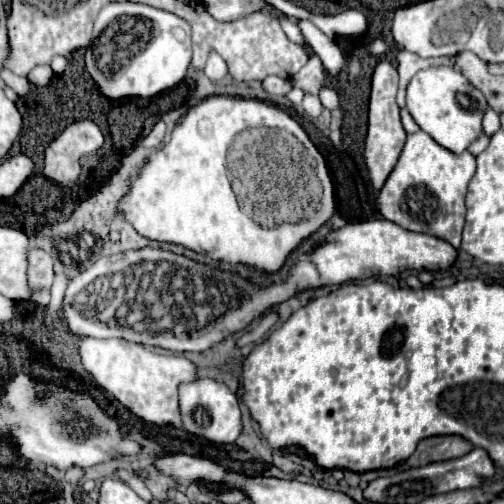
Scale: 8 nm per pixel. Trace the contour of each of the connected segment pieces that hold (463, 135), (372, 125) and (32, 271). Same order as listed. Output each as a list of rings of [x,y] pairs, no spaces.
[[[432,66],[416,72],[406,90],[406,108],[414,122],[454,154],[464,152],[468,144],[482,134],[482,116],[486,106],[488,102],[482,92],[476,90],[462,72],[456,72],[450,66]]]
[[[380,60],[372,78],[370,112],[368,112],[370,122],[368,122],[368,136],[366,136],[366,150],[364,150],[366,166],[370,172],[374,190],[380,190],[384,186],[384,180],[390,176],[392,168],[396,166],[404,140],[406,140],[406,132],[400,124],[400,114],[396,106],[396,92],[398,92],[398,72],[388,60]]]
[[[30,250],[28,252],[28,282],[34,290],[50,288],[54,278],[52,270],[52,256],[44,250]]]

